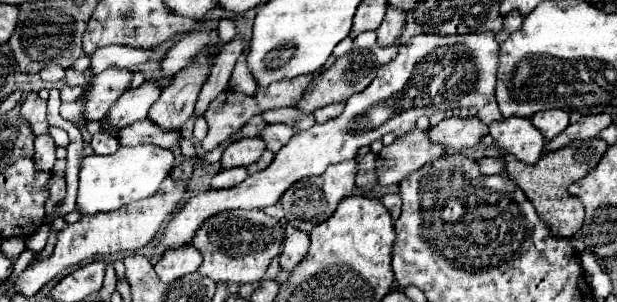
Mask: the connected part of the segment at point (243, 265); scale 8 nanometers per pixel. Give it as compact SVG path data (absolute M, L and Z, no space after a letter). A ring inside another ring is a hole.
M224 211L216 213L216 217L208 217L204 225L196 231L196 237L192 239L192 245L202 253L204 261L198 269L200 275L212 279L212 281L224 281L224 283L256 283L262 281L268 263L280 253L284 241L284 231L278 225L278 221L262 211Z

